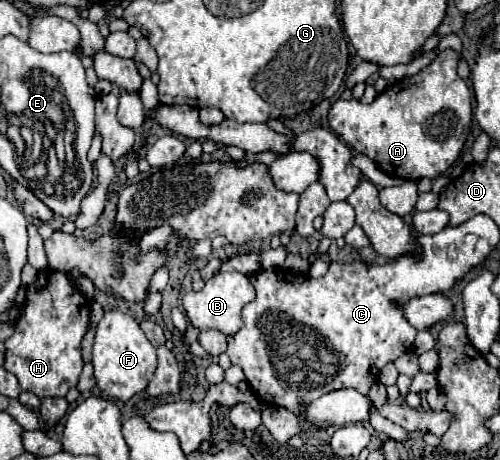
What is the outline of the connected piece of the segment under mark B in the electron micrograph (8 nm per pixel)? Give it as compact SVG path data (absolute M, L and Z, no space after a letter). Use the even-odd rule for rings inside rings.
M226 272L226 274L216 274L212 280L206 282L204 290L200 292L188 292L182 300L186 316L192 326L198 330L208 330L216 328L222 334L230 336L236 334L244 324L242 324L242 308L254 300L254 286L250 284L250 278L242 272Z

